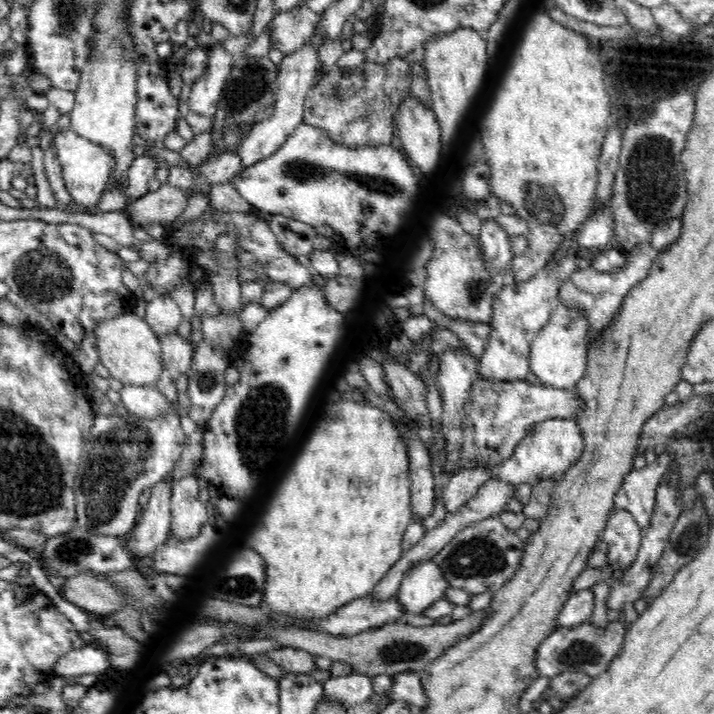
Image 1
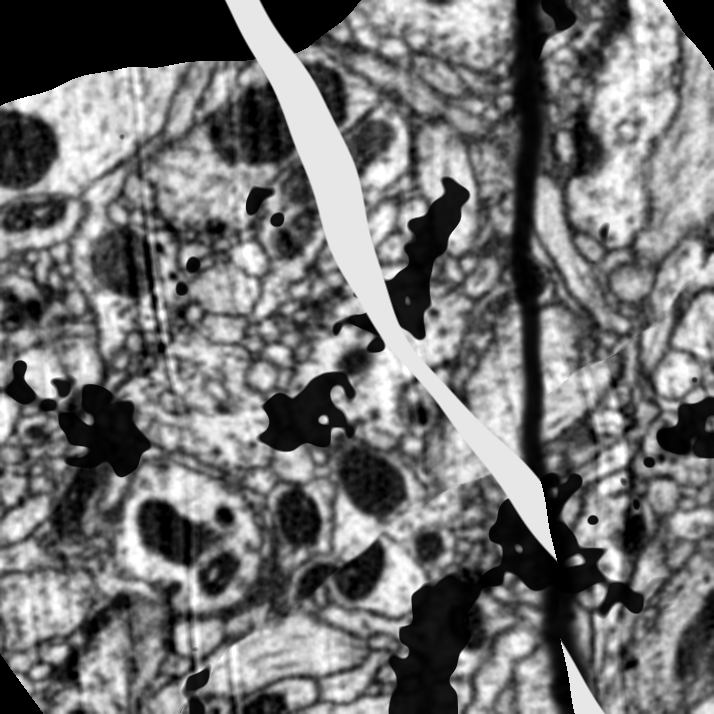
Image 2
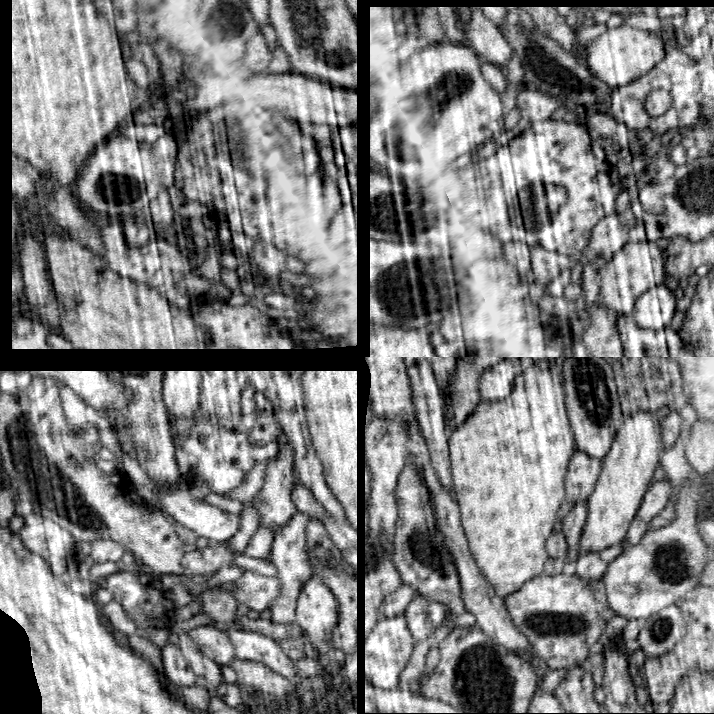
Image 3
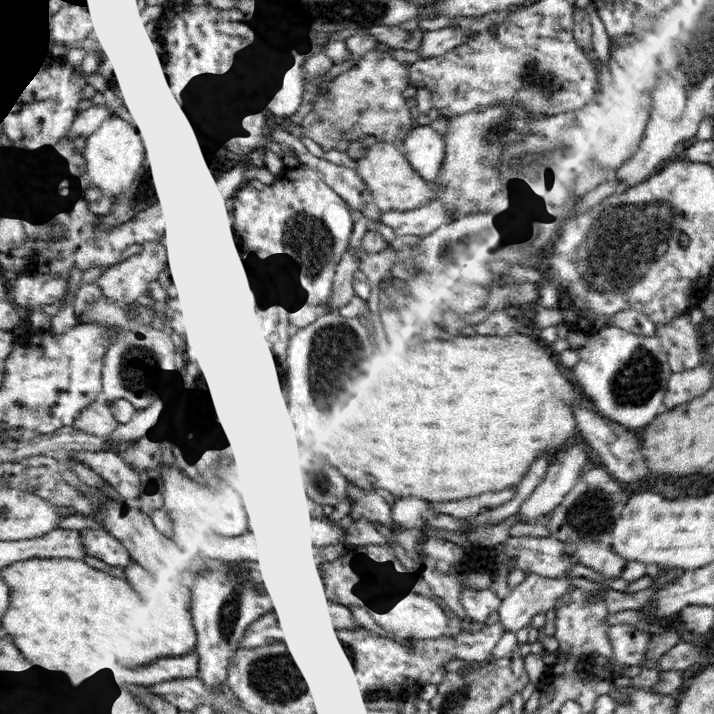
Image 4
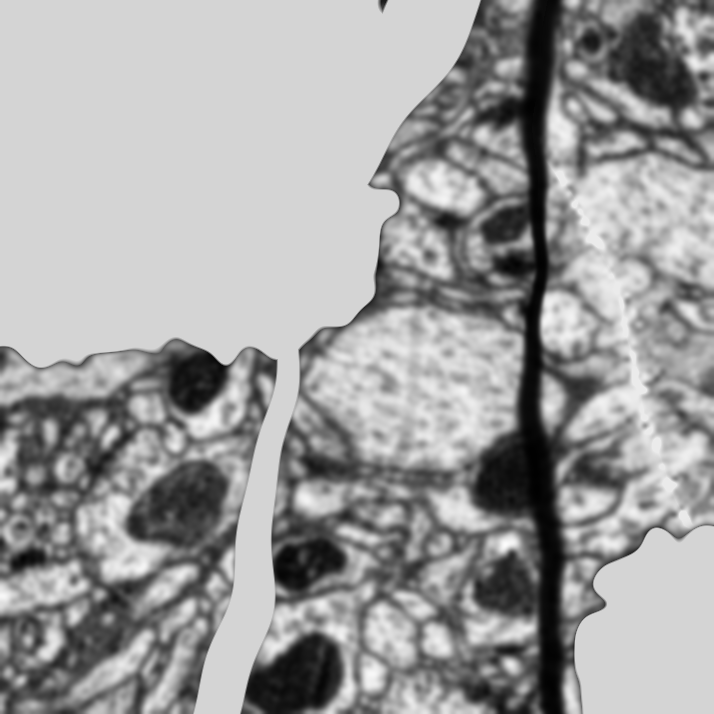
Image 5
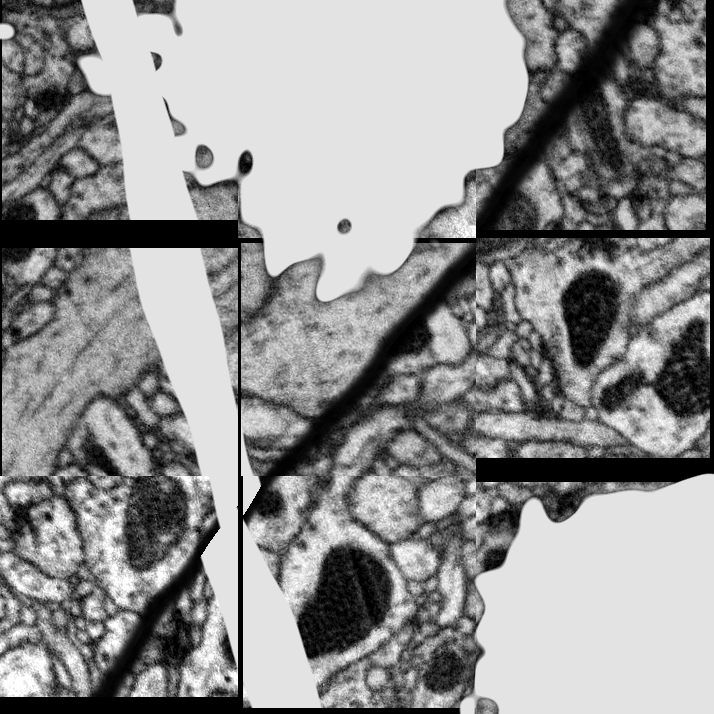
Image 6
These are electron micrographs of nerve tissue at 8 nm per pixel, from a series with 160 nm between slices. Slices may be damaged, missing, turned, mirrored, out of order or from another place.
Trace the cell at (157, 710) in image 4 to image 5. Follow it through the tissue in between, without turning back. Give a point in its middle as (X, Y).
(679, 147)

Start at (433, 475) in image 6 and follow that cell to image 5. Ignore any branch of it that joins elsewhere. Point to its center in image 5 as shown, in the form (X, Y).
(413, 604)

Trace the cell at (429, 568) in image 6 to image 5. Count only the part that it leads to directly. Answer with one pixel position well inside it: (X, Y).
(372, 674)

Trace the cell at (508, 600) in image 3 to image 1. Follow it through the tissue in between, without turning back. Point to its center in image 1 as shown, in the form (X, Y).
(458, 283)

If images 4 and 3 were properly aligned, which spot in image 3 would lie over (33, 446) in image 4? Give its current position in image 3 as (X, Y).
(661, 389)

